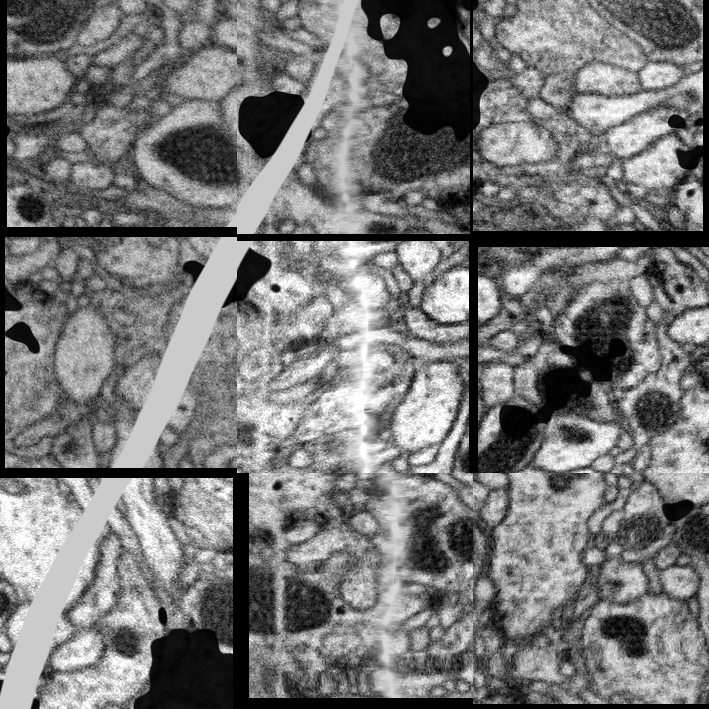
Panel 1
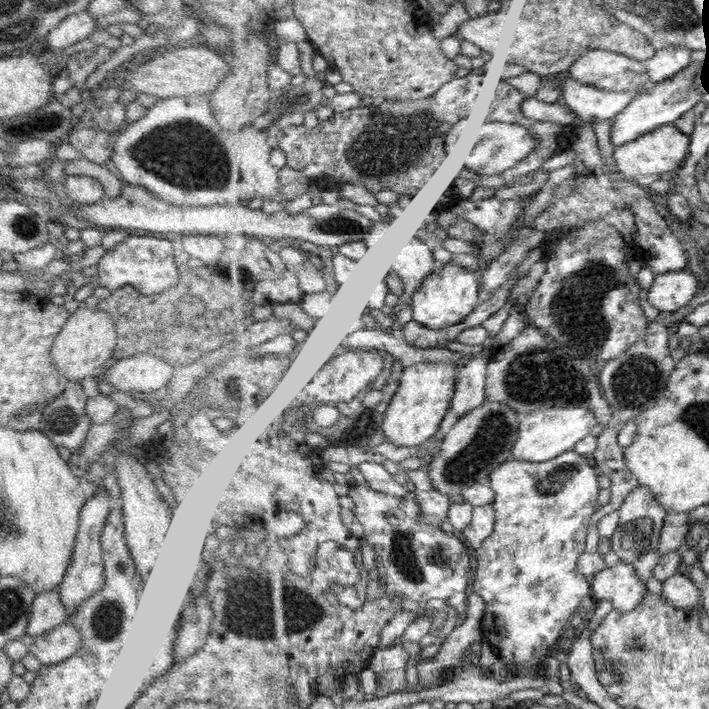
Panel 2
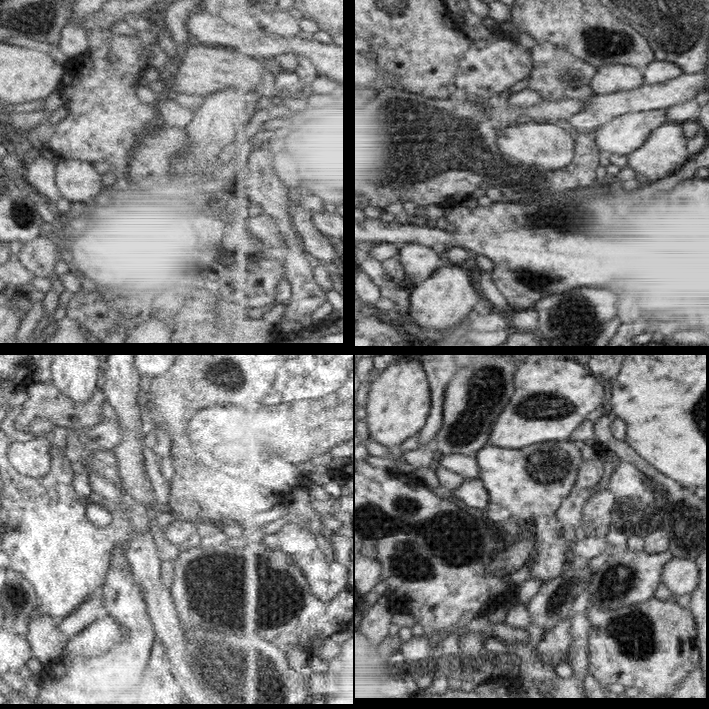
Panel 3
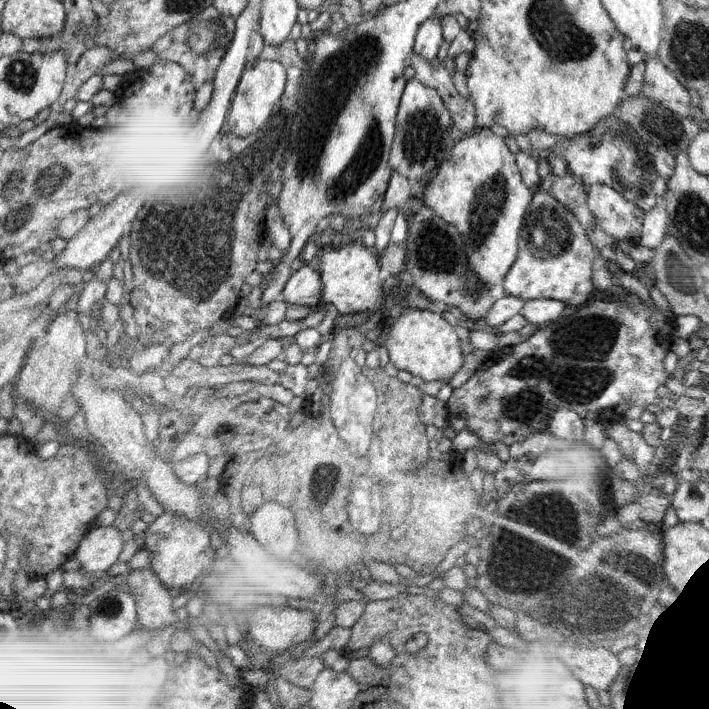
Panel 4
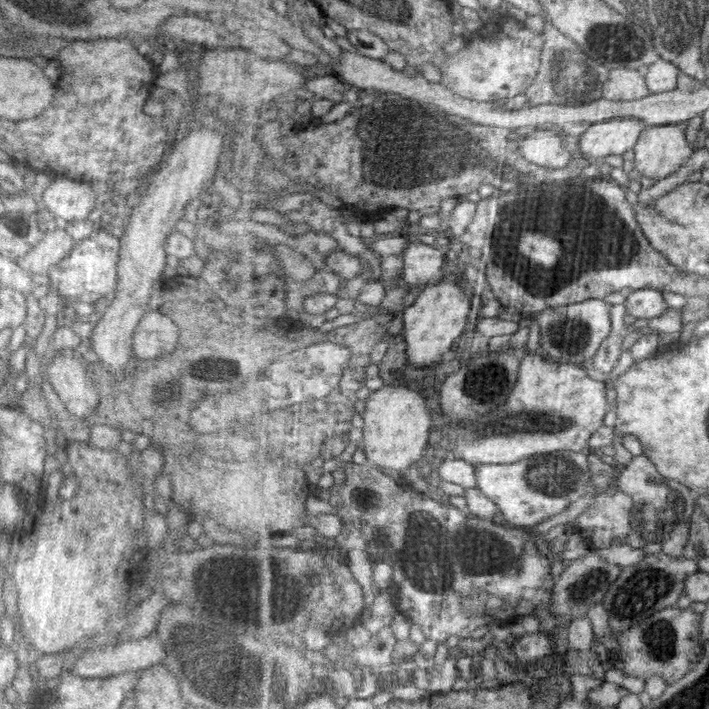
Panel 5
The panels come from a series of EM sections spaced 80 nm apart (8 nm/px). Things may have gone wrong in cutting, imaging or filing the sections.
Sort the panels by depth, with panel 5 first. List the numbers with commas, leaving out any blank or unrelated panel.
5, 4, 3, 1, 2

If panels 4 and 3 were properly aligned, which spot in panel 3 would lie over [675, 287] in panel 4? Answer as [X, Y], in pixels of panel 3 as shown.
[552, 590]

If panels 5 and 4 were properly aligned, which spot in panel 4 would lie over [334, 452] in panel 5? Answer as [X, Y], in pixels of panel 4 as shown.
[427, 415]

